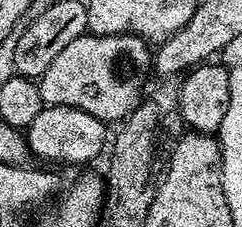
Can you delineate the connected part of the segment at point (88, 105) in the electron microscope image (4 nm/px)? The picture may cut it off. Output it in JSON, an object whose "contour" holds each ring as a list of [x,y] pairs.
{"contour":[[[129,34],[78,36],[53,62],[37,83],[44,105],[77,106],[104,122],[122,121],[145,95],[143,83],[153,68],[153,52],[148,41]]]}

